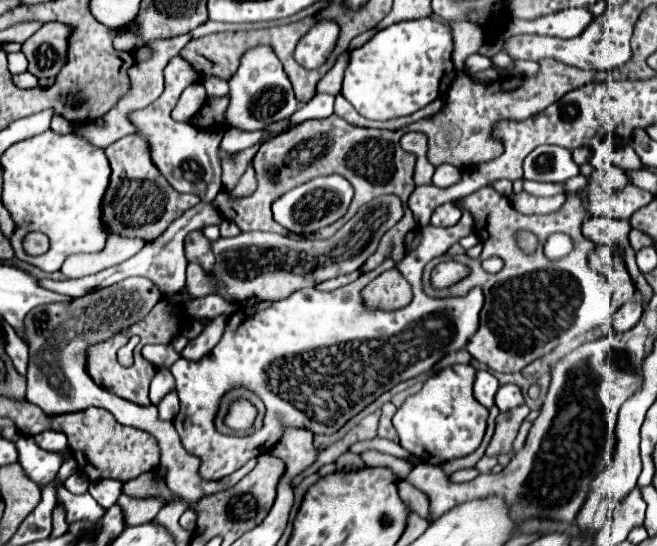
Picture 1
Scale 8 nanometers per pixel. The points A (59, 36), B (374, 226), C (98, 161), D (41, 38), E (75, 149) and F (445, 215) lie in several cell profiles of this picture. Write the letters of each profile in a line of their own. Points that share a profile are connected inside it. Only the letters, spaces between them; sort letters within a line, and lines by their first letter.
A D
B
C E
F

